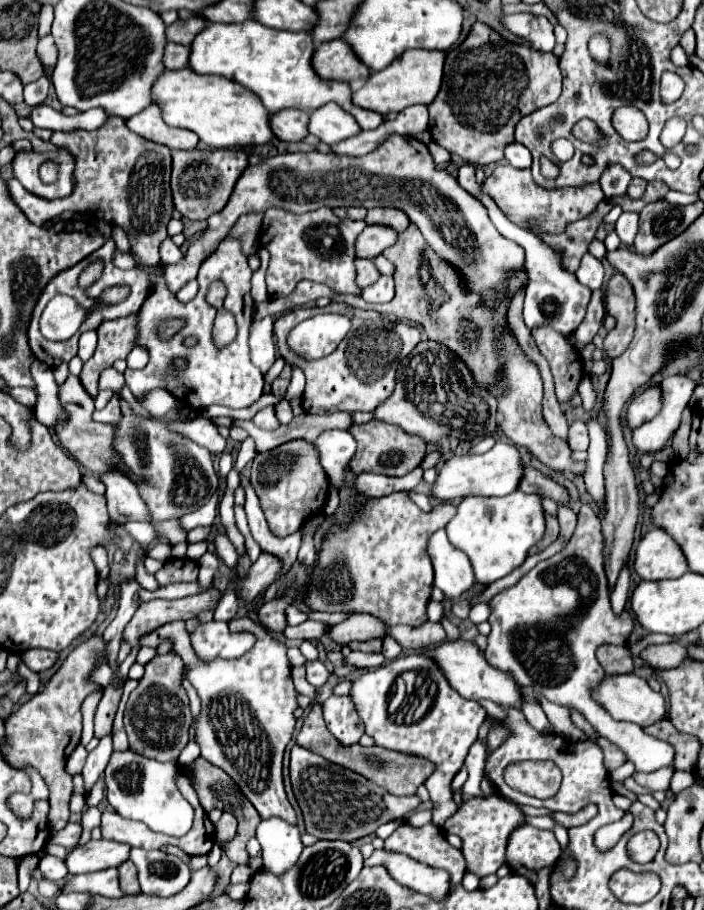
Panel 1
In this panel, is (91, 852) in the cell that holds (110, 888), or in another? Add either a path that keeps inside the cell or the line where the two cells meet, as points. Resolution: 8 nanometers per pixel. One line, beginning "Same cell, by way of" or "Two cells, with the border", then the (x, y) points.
Two cells, with the border (70, 877), (111, 869), (112, 867), (118, 867)

